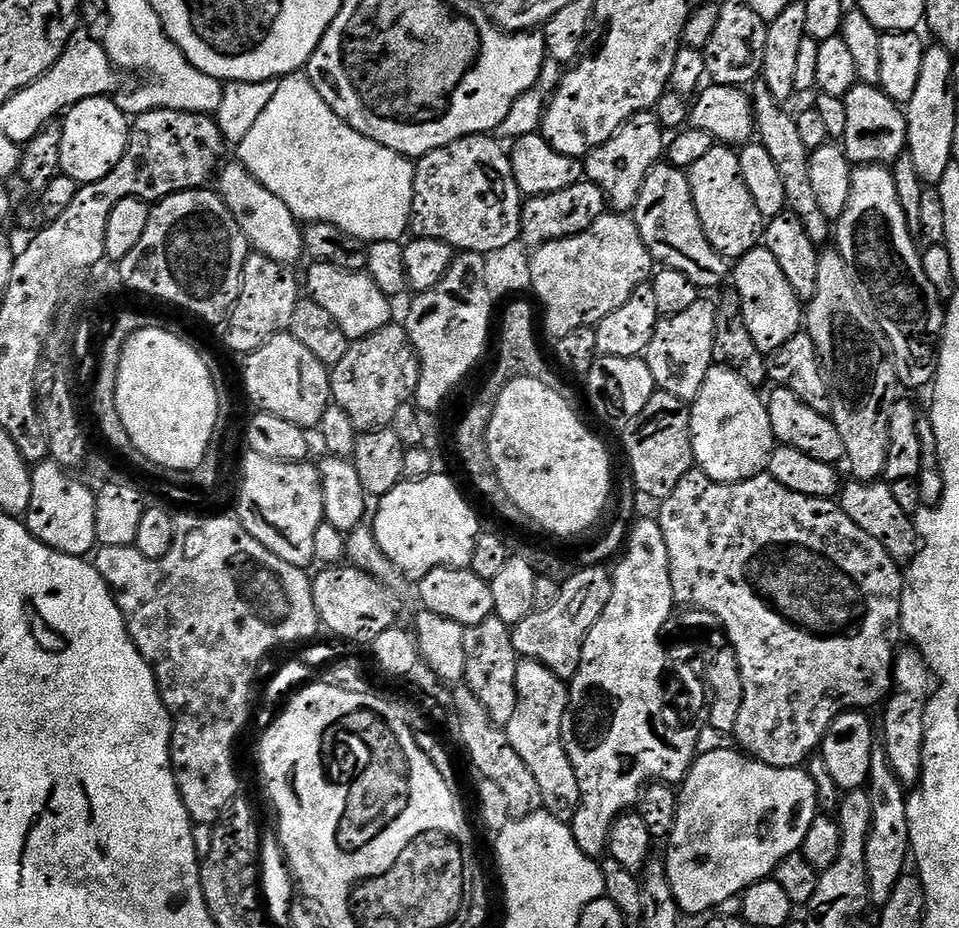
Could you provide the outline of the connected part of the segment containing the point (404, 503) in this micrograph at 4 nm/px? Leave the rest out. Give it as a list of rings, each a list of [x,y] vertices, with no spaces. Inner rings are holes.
[[[433,474],[421,480],[400,481],[390,494],[379,497],[370,527],[390,558],[397,573],[418,582],[435,568],[466,568],[471,565],[474,546],[482,525],[474,509],[468,505],[460,488],[448,476]],[[376,512],[376,517],[375,516]]]

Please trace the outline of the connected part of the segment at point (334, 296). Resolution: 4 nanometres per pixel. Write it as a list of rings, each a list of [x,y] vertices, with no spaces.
[[[313,263],[311,267],[308,280],[306,276],[307,295],[333,316],[334,322],[342,326],[342,334],[346,334],[349,341],[366,338],[374,334],[374,330],[382,330],[382,326],[393,323],[393,301],[385,292],[378,290],[378,286],[367,271],[351,272],[338,266],[317,263]]]

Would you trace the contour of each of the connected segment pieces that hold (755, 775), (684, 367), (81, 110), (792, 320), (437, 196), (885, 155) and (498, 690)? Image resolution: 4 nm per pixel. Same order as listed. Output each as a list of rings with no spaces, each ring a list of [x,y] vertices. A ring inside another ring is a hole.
[[[731,747],[697,755],[678,788],[680,805],[670,837],[673,850],[684,852],[685,866],[696,868],[696,896],[712,908],[708,910],[719,909],[724,906],[719,904],[735,896],[737,899],[754,882],[769,879],[787,856],[797,855],[818,815],[816,783],[812,781],[811,771],[803,767],[775,768]]]
[[[701,298],[682,310],[682,314],[674,314],[661,319],[654,330],[654,342],[650,342],[646,359],[650,366],[650,374],[654,374],[654,382],[661,392],[669,392],[679,400],[691,402],[702,390],[708,377],[708,371],[714,367],[714,338],[716,337],[717,305]]]
[[[95,96],[94,98],[86,98],[75,104],[73,108],[67,109],[63,113],[60,129],[62,130],[61,173],[74,178],[77,185],[89,184],[90,182],[98,182],[98,178],[106,178],[106,174],[110,174],[110,170],[114,170],[114,166],[118,166],[122,162],[122,154],[126,154],[126,146],[128,145],[130,116],[129,113],[121,110],[115,99],[107,96]]]
[[[757,246],[735,261],[734,291],[740,295],[742,318],[746,322],[746,330],[750,330],[750,338],[754,338],[754,346],[765,354],[776,352],[790,338],[794,338],[802,330],[806,316],[802,311],[802,301],[796,291],[786,282],[786,274],[782,274],[782,266],[778,266],[778,258],[770,254],[770,250]]]
[[[488,134],[467,136],[461,140],[450,142],[450,146],[442,146],[430,154],[419,157],[415,161],[415,165],[416,177],[414,178],[414,198],[412,199],[412,223],[410,228],[417,237],[425,236],[431,240],[441,240],[450,245],[453,250],[459,250],[460,252],[482,252],[485,254],[499,250],[502,246],[510,246],[510,242],[521,239],[520,214],[522,211],[522,193],[512,169],[512,157],[506,151],[505,145],[501,141]]]
[[[857,82],[842,99],[848,111],[848,129],[842,137],[845,156],[856,166],[895,165],[895,160],[900,155],[903,157],[908,147],[908,117],[905,109],[893,102],[882,87],[863,82]]]
[[[492,615],[478,626],[464,630],[466,638],[466,670],[463,683],[467,691],[473,692],[478,702],[484,707],[488,719],[497,726],[506,726],[514,718],[514,706],[518,702],[516,679],[518,678],[518,657],[512,628],[502,622],[502,618]]]

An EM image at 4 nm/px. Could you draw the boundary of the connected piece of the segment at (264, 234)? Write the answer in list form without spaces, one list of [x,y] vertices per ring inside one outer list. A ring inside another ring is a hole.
[[[227,164],[219,169],[218,191],[230,214],[234,214],[238,226],[242,226],[249,245],[266,258],[274,258],[274,262],[296,266],[304,256],[304,234],[295,214],[286,206],[286,202],[282,202],[282,198],[274,198],[274,194],[270,194],[266,186],[256,181],[243,164]]]

